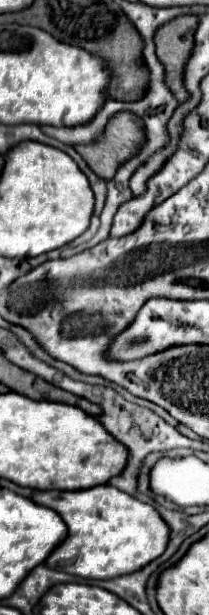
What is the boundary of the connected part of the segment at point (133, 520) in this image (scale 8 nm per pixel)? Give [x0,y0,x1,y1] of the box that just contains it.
[32,486,170,580]

